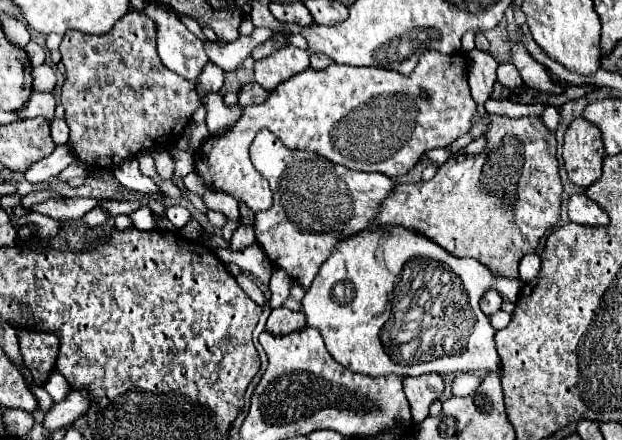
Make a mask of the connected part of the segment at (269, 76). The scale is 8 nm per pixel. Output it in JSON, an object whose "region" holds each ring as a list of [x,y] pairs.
{"region":[[[285,46],[275,50],[271,56],[255,62],[255,82],[265,90],[275,90],[281,82],[309,68],[307,50]]]}

